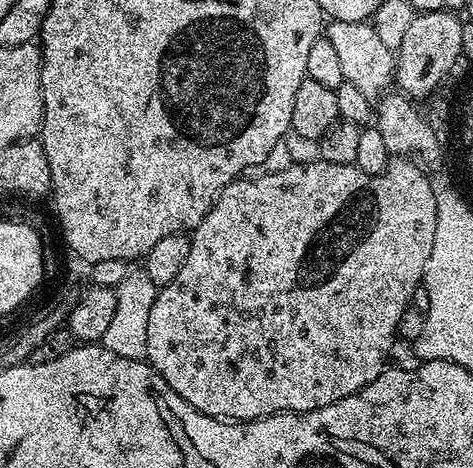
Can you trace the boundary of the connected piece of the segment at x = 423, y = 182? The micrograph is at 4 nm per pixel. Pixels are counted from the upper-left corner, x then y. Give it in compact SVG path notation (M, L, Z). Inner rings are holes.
M407 157L393 158L389 162L388 167L378 175L362 173L362 169L358 169L355 163L334 165L323 161L315 162L296 163L293 167L284 167L281 171L272 171L269 175L260 175L257 179L241 177L230 185L226 185L226 189L222 189L222 193L216 198L212 208L206 213L206 217L202 217L202 221L198 224L195 231L191 232L192 244L190 245L190 254L186 256L186 265L182 265L182 269L178 272L178 277L174 277L174 281L170 281L170 285L159 288L156 292L154 306L150 309L150 322L146 324L146 362L160 374L166 381L166 385L170 385L170 389L174 389L174 393L178 393L178 397L182 397L182 401L194 405L194 409L198 409L204 415L212 415L215 419L223 419L225 421L247 421L249 419L261 419L267 415L313 411L314 409L322 409L326 405L334 405L334 401L342 401L342 397L350 397L354 393L358 393L366 385L374 382L386 370L386 364L389 362L389 360L387 361L388 354L391 353L392 346L398 343L400 322L412 306L414 289L424 282L426 261L430 261L430 249L434 249L434 229L438 225L438 209L436 208L437 188L435 186L432 187L431 181L428 180L428 175L424 172L427 170L419 162Z

